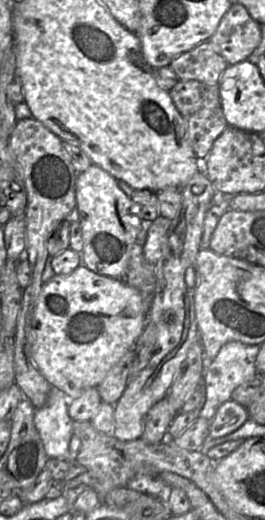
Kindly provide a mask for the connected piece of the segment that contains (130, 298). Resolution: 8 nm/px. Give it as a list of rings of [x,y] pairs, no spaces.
[[[80,265],[69,274],[55,274],[43,285],[43,290],[37,300],[32,318],[32,358],[39,371],[51,386],[63,391],[69,398],[77,398],[81,396],[86,389],[97,387],[104,380],[112,367],[116,365],[130,349],[133,349],[146,323],[147,313],[144,311],[142,296],[137,289],[129,286],[122,279],[102,276],[89,270],[84,265]]]

